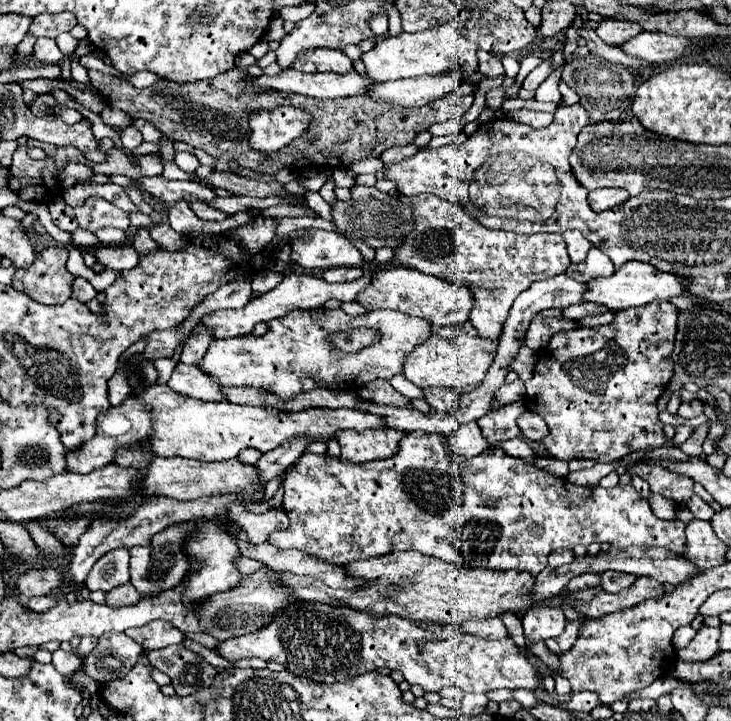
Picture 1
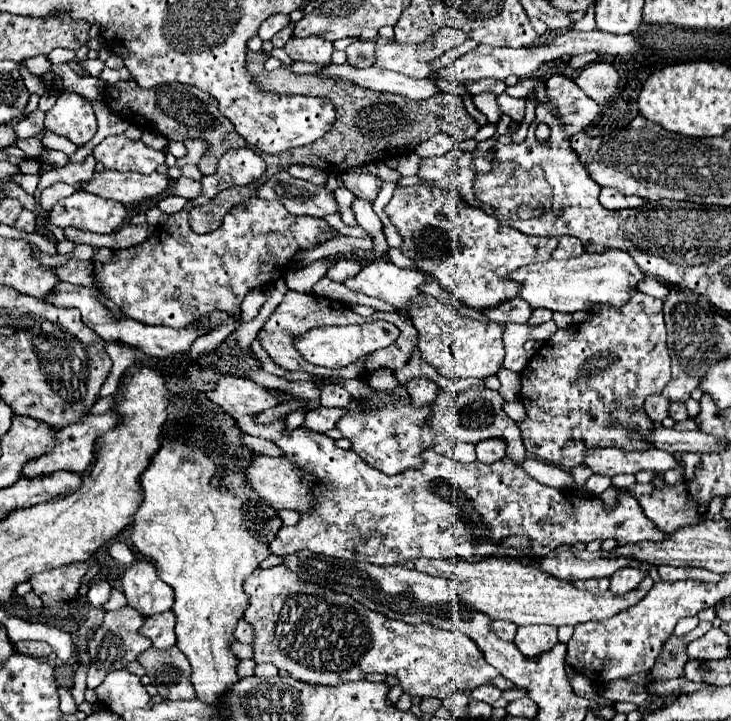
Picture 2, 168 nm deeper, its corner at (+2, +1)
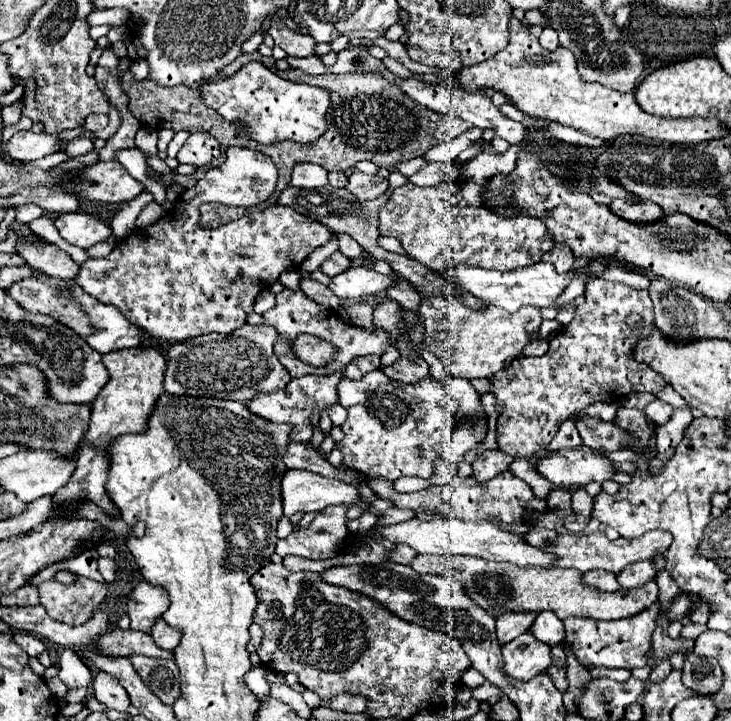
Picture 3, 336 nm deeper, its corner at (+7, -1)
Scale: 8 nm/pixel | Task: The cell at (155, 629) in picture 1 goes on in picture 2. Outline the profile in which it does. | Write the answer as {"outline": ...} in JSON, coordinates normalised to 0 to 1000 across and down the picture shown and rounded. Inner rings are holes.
{"outline":[[[230,846],[230,849],[222,849],[222,852],[205,854],[205,857],[197,863],[197,868],[194,868],[192,877],[194,877],[200,885],[205,885],[213,899],[230,902],[233,896],[241,893],[238,865],[241,865],[238,849]]]}

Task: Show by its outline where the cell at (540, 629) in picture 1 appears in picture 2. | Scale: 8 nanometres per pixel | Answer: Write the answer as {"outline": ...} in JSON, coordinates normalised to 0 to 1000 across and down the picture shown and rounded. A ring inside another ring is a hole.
{"outline":[[[709,868],[703,893],[720,913],[736,913],[763,893],[758,868]]]}

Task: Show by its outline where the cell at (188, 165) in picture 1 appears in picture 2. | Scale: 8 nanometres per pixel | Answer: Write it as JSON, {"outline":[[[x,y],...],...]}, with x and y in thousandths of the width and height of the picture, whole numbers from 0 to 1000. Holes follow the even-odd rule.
{"outline":[[[254,194],[252,200],[254,200],[254,216],[244,219],[244,233],[249,233],[252,227],[271,227],[282,208],[279,194]]]}

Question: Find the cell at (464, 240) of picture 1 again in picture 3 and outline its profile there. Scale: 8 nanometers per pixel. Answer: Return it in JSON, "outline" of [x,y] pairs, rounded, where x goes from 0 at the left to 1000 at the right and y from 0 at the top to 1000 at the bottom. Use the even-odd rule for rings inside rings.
{"outline":[[[557,252],[540,261],[518,294],[518,322],[543,330],[562,358],[595,377],[609,377],[625,366],[694,377],[735,366],[756,344],[756,333],[740,305],[718,297],[685,302],[663,291],[658,286],[658,258],[650,252],[603,252],[587,261]]]}

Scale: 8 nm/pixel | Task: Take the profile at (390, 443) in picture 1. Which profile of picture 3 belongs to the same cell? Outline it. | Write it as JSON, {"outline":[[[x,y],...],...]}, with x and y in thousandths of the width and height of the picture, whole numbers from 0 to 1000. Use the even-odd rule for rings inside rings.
{"outline":[[[510,513],[497,527],[469,524],[461,535],[461,546],[464,560],[475,569],[475,583],[466,588],[472,607],[464,613],[472,646],[497,655],[502,660],[524,660],[538,669],[549,660],[570,660],[570,663],[592,660],[592,638],[603,630],[606,619],[614,613],[617,596],[622,591],[620,577],[625,571],[625,560],[611,549],[606,535],[601,535],[592,524],[581,524],[568,535],[538,530],[524,519],[524,513]]]}

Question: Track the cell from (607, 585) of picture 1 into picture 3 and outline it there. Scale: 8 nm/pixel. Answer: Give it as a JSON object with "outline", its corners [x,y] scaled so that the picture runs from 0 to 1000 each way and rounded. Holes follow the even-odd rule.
{"outline":[[[871,779],[871,782],[863,782],[855,791],[850,791],[847,799],[844,799],[844,807],[850,810],[852,818],[863,818],[863,816],[871,816],[871,813],[893,804],[896,796],[899,793],[896,793],[893,782],[888,782],[888,779]]]}

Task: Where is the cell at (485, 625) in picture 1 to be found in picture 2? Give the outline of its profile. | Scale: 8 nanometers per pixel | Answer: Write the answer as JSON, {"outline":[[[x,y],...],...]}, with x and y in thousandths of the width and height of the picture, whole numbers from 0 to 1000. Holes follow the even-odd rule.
{"outline":[[[679,860],[673,868],[676,868],[676,877],[679,877],[687,888],[695,888],[695,890],[703,888],[703,882],[706,882],[706,871],[709,871],[709,868],[703,868],[703,863]]]}

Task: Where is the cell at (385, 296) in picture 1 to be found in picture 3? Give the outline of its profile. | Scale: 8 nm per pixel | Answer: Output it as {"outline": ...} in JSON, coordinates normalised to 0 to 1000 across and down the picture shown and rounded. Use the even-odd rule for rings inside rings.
{"outline":[[[480,369],[477,374],[456,383],[450,394],[450,399],[464,413],[505,411],[529,402],[532,397],[538,397],[538,388],[532,383],[524,383],[510,372],[499,372],[499,369]]]}

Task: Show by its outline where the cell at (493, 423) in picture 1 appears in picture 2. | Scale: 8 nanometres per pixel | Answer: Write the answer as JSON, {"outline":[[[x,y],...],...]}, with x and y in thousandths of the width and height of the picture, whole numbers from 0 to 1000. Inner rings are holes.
{"outline":[[[670,607],[665,613],[654,613],[651,632],[654,632],[654,641],[676,644],[676,641],[681,641],[681,638],[689,635],[689,619],[679,607]]]}

